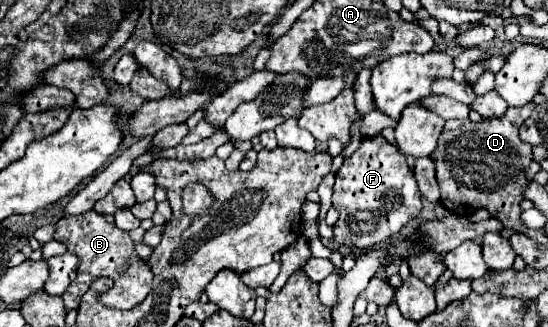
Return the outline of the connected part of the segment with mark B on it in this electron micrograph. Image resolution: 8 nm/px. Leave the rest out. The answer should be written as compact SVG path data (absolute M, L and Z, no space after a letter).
M86 211L82 215L74 217L62 217L56 223L54 239L64 243L68 251L72 251L80 259L78 277L74 283L64 291L62 299L66 305L66 311L78 309L78 303L82 295L90 289L92 281L98 277L110 277L114 281L114 287L100 296L100 302L112 309L132 309L142 303L142 299L150 293L152 287L152 271L146 261L142 261L134 249L134 243L128 233L114 227L112 215L100 215L96 211Z

